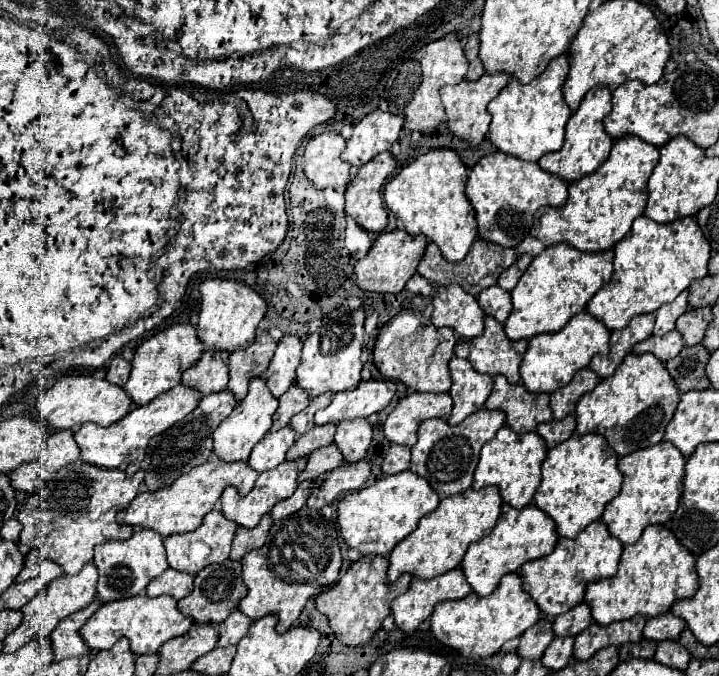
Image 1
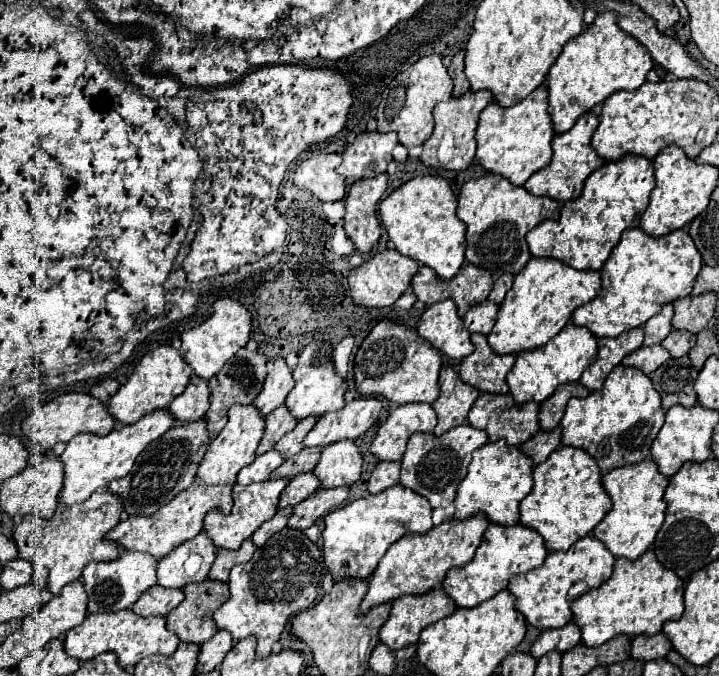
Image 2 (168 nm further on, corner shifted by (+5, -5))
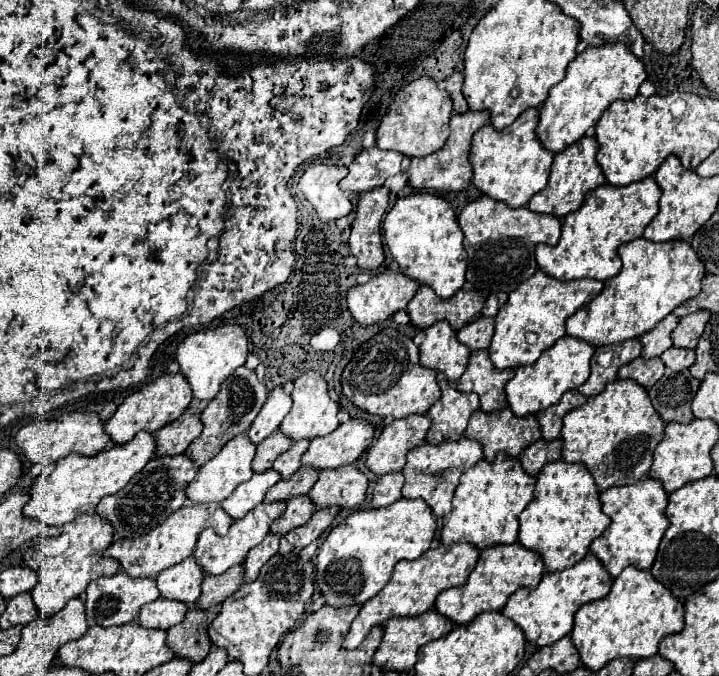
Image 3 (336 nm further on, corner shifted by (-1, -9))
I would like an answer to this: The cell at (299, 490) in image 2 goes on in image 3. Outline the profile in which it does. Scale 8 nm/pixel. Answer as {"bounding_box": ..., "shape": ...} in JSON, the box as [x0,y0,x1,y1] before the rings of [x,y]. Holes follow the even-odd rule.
{"bounding_box":[270,494,316,536],"shape":[[[304,494],[300,498],[290,498],[284,514],[272,522],[270,532],[278,532],[284,536],[288,530],[302,526],[312,516],[314,510],[316,510],[316,506],[312,506],[312,500],[308,494]]]}

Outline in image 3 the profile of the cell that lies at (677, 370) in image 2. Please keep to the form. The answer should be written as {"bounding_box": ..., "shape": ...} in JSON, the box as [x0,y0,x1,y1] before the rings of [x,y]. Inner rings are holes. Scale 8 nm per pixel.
{"bounding_box":[648,368,700,424],"shape":[[[688,368],[682,372],[666,370],[664,378],[660,378],[660,382],[656,382],[648,390],[648,394],[650,394],[652,406],[656,408],[656,412],[662,416],[666,424],[668,422],[688,424],[694,420],[690,402],[698,392],[698,386],[700,382],[692,378]]]}

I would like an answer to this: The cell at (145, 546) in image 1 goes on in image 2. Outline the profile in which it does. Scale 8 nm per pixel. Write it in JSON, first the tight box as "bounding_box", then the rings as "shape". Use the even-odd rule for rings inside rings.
{"bounding_box":[82,550,156,612],"shape":[[[126,550],[120,558],[108,562],[88,562],[82,570],[84,588],[88,594],[88,612],[118,612],[132,608],[132,604],[156,584],[156,560],[150,554],[134,554]]]}

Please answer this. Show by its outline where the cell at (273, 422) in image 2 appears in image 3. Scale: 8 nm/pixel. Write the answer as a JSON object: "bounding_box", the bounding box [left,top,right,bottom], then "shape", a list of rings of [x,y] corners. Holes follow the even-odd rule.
{"bounding_box":[252,430,292,472],"shape":[[[280,430],[272,432],[264,442],[260,442],[256,456],[254,456],[254,462],[252,462],[252,470],[264,472],[264,470],[272,468],[278,454],[286,452],[290,446],[292,446],[292,442],[288,442],[288,438],[284,438],[284,434],[280,434]]]}

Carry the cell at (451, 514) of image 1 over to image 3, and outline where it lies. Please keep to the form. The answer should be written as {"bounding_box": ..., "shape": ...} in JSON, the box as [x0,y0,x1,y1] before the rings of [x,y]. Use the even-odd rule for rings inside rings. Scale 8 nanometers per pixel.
{"bounding_box":[344,542,480,650],"shape":[[[458,542],[456,546],[430,548],[420,558],[416,558],[416,562],[400,562],[400,566],[396,566],[396,570],[392,572],[388,586],[384,586],[384,590],[380,590],[380,594],[376,594],[376,598],[370,598],[368,602],[364,602],[358,618],[352,622],[350,632],[344,638],[344,648],[346,646],[350,650],[358,648],[372,626],[384,624],[392,616],[418,616],[418,614],[430,610],[436,602],[436,596],[442,590],[460,586],[468,580],[470,572],[476,566],[478,552],[480,550],[472,550],[472,546],[468,546],[468,542]]]}

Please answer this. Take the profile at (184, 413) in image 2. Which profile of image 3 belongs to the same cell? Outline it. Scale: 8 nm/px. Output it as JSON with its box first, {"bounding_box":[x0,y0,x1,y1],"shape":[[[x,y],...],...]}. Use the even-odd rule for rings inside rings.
{"bounding_box":[156,408,204,456],"shape":[[[188,408],[176,422],[170,422],[156,432],[156,456],[182,454],[192,444],[192,440],[200,436],[202,428],[204,424],[200,422],[200,412]]]}

